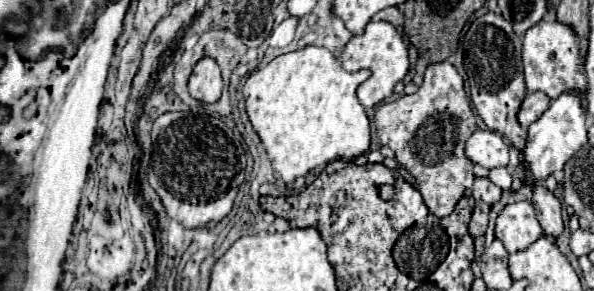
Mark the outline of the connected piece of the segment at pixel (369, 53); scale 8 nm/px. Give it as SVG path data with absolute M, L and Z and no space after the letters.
M368 22L366 30L358 36L354 36L342 56L340 56L340 64L344 70L348 72L356 72L356 70L362 70L362 68L368 68L372 72L372 76L360 84L358 88L358 100L362 102L362 106L368 110L368 108L374 108L376 104L380 104L382 100L386 100L394 86L406 76L408 72L408 46L402 38L402 34L390 24L390 22Z

